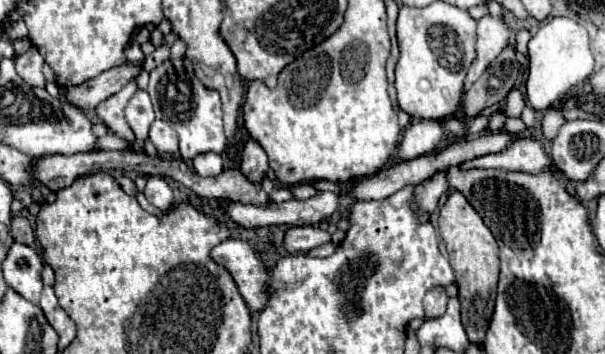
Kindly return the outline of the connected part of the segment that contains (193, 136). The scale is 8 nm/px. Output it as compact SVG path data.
M187 58L175 62L165 60L151 72L147 92L153 100L153 108L159 120L165 120L173 126L179 136L179 154L183 160L193 160L197 154L223 154L225 152L225 134L223 134L223 112L219 92L205 88L193 72L193 66Z

